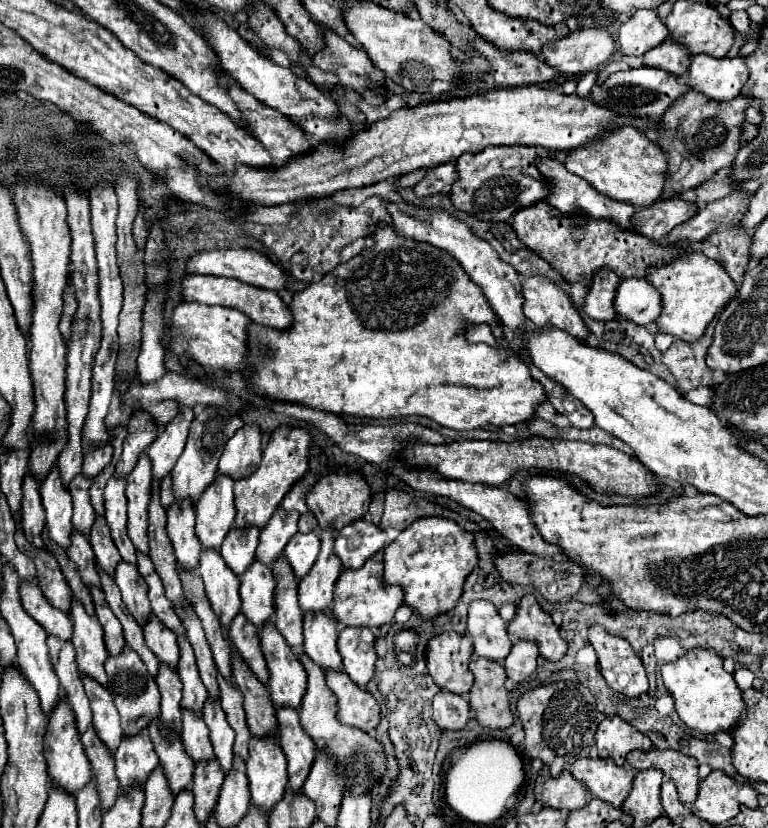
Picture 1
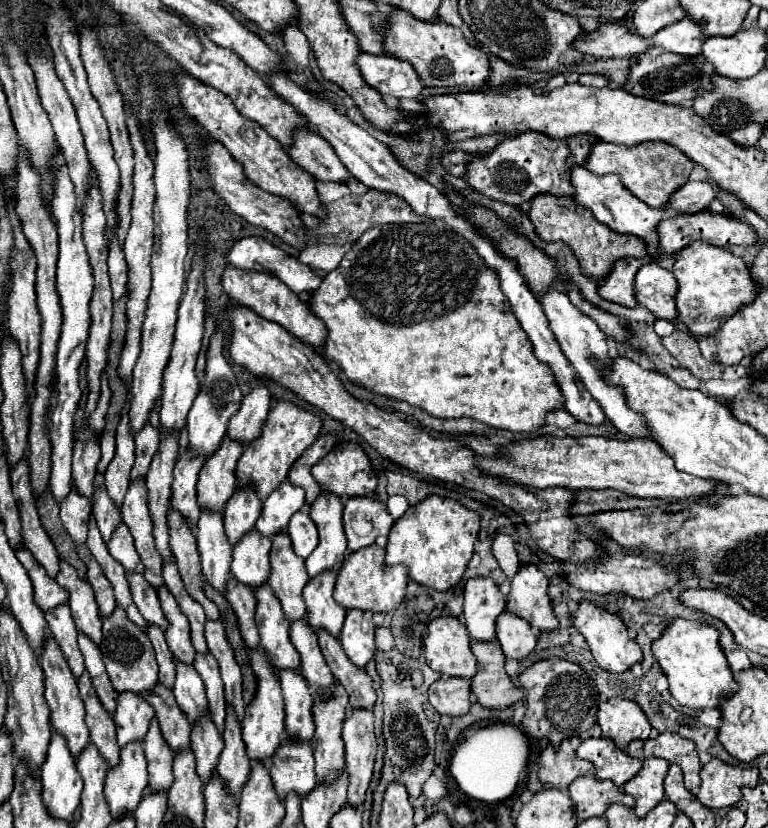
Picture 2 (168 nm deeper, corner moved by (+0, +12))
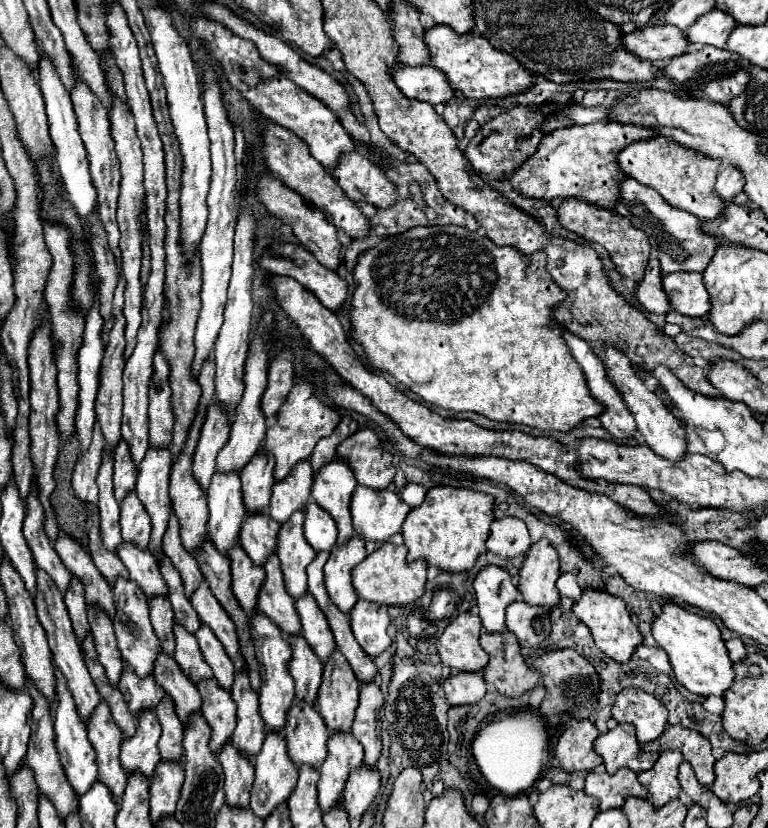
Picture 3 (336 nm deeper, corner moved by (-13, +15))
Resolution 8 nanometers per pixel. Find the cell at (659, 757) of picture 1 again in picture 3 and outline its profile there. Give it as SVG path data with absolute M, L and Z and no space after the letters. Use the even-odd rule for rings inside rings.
M673 725L667 727L659 739L643 745L643 751L651 751L651 753L661 753L669 749L677 749L683 753L685 761L691 763L697 781L701 781L707 787L715 781L715 773L713 773L715 757L711 753L711 743L707 737L687 727Z

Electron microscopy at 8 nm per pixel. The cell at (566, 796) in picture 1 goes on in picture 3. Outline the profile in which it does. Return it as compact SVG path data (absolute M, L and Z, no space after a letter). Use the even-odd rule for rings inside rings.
M567 719L565 731L559 737L555 747L555 757L565 771L591 771L601 763L601 757L593 749L593 741L599 737L599 731L591 719L571 721Z

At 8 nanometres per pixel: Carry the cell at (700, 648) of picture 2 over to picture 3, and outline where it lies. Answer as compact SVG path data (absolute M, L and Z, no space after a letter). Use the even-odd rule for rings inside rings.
M667 601L661 605L661 615L655 617L651 625L651 633L659 643L659 647L663 647L665 653L669 655L671 667L675 671L675 679L687 691L707 697L707 695L723 695L731 687L735 679L733 663L723 643L721 631L711 619L689 613L677 603Z

